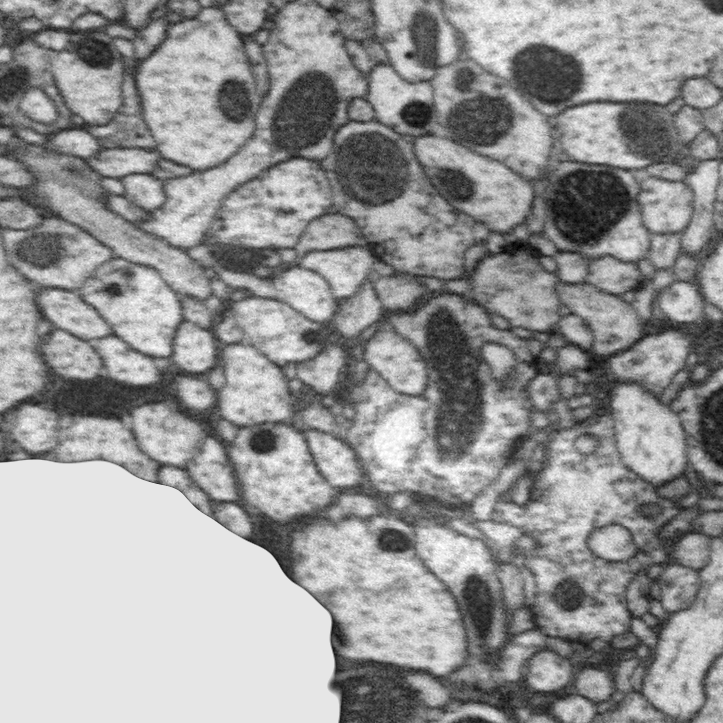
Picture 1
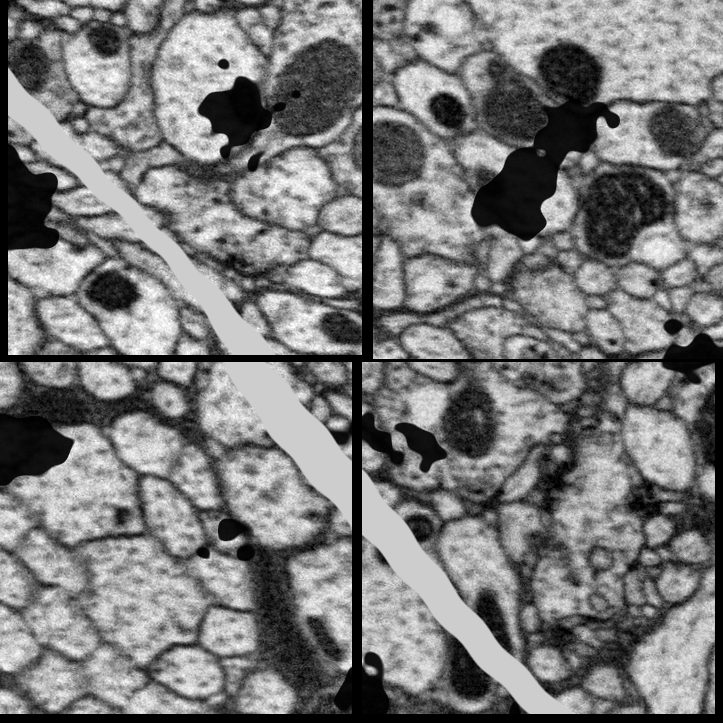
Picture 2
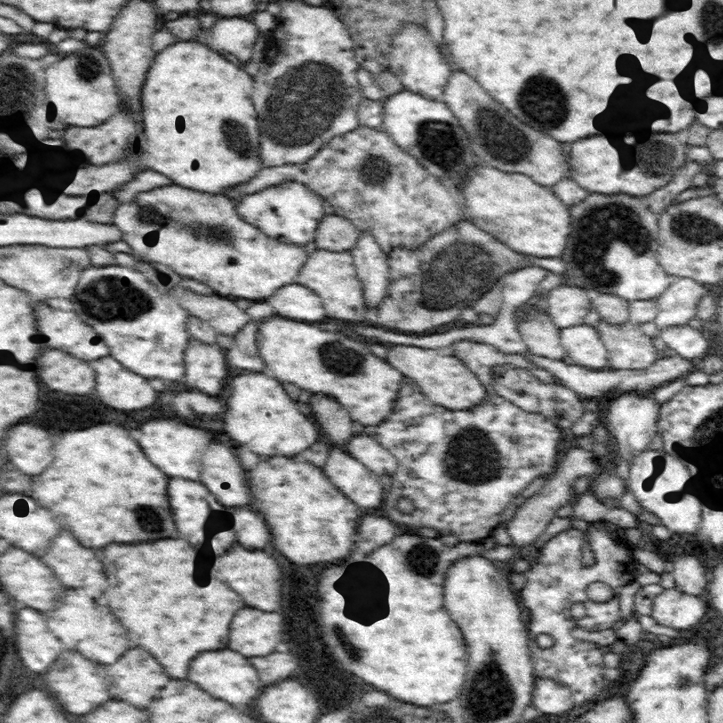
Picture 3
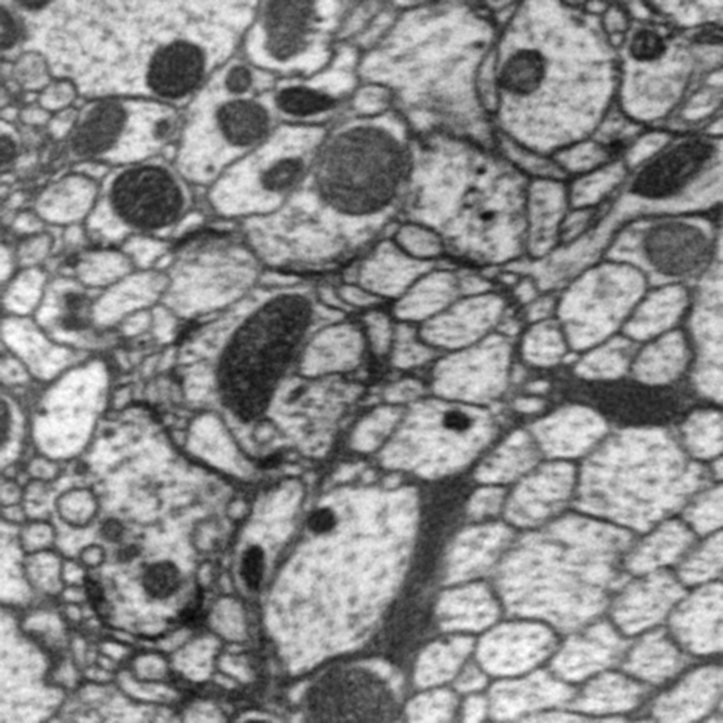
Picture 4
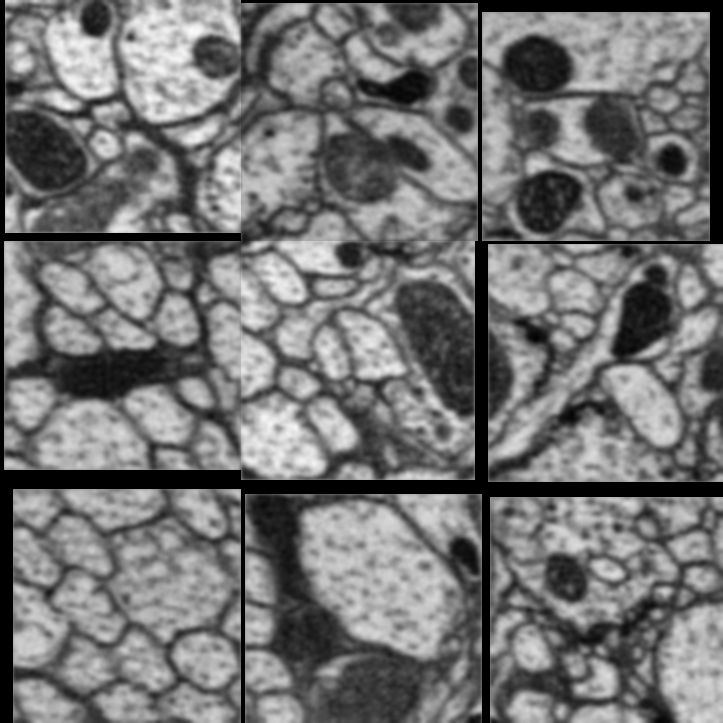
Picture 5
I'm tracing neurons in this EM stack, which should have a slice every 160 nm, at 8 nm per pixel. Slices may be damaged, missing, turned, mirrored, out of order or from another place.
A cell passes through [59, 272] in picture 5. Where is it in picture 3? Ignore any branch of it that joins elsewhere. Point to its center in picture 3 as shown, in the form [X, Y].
[61, 330]

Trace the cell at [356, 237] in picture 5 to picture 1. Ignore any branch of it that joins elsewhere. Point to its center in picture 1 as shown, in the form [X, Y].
[348, 270]

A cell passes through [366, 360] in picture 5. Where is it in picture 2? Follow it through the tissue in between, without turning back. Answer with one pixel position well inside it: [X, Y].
[441, 352]

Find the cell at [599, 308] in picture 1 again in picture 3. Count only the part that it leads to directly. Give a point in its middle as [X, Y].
[629, 348]

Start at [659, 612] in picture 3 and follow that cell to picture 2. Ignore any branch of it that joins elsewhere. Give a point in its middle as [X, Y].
[678, 581]

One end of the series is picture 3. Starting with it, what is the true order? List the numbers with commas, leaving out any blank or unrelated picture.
3, 2, 1, 4, 5

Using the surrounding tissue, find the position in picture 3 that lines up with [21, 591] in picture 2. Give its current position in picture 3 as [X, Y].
[45, 587]

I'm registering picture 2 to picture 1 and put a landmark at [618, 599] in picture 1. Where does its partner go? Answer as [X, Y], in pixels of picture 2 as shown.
[618, 580]

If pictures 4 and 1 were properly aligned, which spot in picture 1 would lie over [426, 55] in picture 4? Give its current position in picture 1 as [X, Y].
[314, 68]

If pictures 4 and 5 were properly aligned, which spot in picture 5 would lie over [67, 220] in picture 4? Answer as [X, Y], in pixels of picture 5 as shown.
[637, 236]

